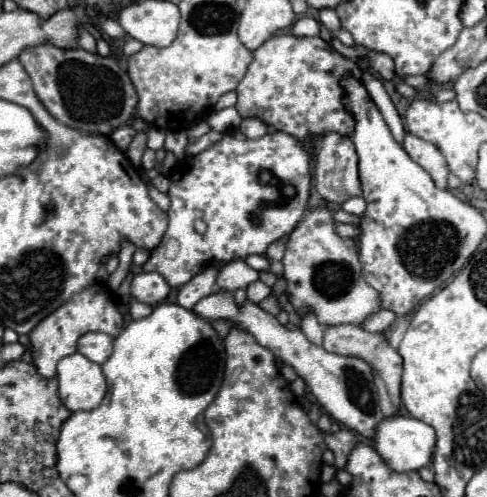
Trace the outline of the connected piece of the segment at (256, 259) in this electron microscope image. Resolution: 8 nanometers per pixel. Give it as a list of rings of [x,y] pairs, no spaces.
[[[250,255],[250,257],[246,257],[244,261],[246,261],[252,269],[256,269],[256,271],[266,271],[268,265],[270,265],[268,257],[264,257],[264,255]]]

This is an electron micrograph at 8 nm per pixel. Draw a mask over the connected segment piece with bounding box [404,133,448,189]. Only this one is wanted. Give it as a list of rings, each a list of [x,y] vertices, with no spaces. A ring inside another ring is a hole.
[[[408,133],[406,139],[404,139],[404,149],[406,149],[406,153],[410,155],[412,161],[416,161],[422,169],[426,169],[430,173],[436,187],[446,189],[448,165],[446,165],[446,159],[442,157],[442,153],[436,145],[422,141],[422,139]]]

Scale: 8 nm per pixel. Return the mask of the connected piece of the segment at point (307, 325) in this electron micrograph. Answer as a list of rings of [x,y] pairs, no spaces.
[[[306,315],[302,319],[302,325],[300,325],[302,333],[306,335],[306,339],[314,345],[322,345],[322,335],[324,335],[324,325],[318,323],[318,319],[314,315]]]

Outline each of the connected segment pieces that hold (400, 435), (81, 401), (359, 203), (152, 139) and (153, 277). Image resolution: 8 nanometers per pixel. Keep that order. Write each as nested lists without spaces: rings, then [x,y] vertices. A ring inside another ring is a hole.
[[[396,415],[396,417],[384,419],[376,427],[374,449],[380,453],[380,457],[386,461],[386,465],[394,471],[418,471],[422,467],[428,467],[432,463],[434,445],[436,445],[434,429],[414,417]]]
[[[72,353],[58,363],[58,387],[62,403],[70,411],[96,409],[108,389],[102,367],[82,353]]]
[[[352,197],[352,199],[344,201],[340,207],[342,207],[346,213],[352,213],[352,215],[362,215],[362,213],[366,211],[366,201],[364,201],[362,197]]]
[[[152,127],[148,131],[148,149],[162,149],[162,147],[164,147],[164,131]]]
[[[152,271],[152,273],[138,273],[132,279],[132,297],[136,297],[142,303],[158,305],[158,303],[162,303],[166,299],[168,293],[170,293],[170,285],[156,271]]]

